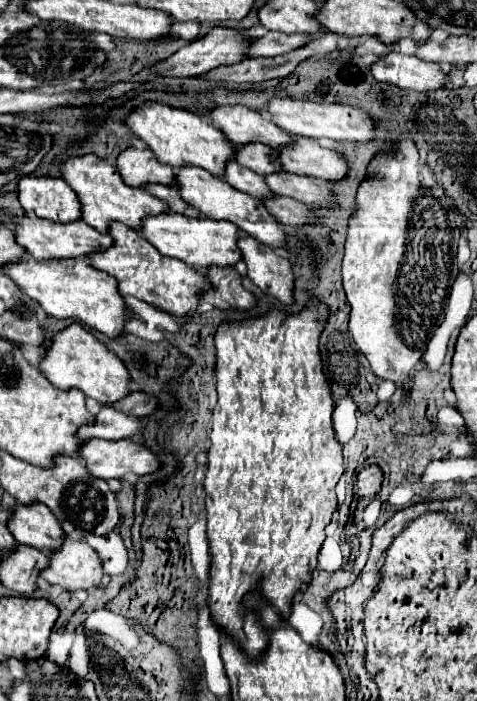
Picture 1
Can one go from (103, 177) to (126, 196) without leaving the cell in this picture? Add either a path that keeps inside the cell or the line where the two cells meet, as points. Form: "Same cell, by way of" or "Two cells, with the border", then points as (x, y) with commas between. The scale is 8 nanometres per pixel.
Same cell, by way of (115, 183)

